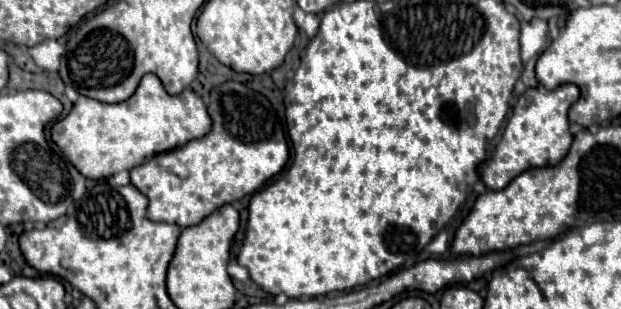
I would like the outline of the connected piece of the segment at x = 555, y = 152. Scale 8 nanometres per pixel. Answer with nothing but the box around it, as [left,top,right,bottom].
[479,83,579,189]

